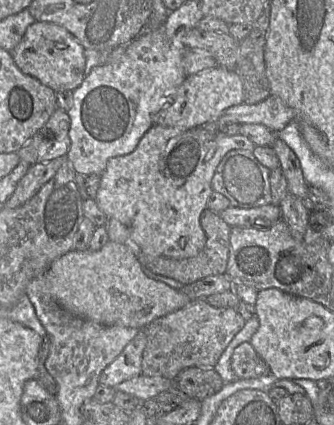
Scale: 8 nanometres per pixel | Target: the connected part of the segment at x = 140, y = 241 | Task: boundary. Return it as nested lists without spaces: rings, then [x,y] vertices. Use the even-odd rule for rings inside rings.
[[[153,124],[133,152],[109,159],[101,174],[96,204],[108,219],[115,218],[126,226],[130,238],[142,253],[172,259],[195,257],[204,249],[207,240],[200,224],[200,215],[207,209],[207,201],[213,191],[211,181],[215,170],[228,152],[246,146],[250,148],[250,144],[253,142],[245,136],[225,135],[215,127],[178,129]]]

